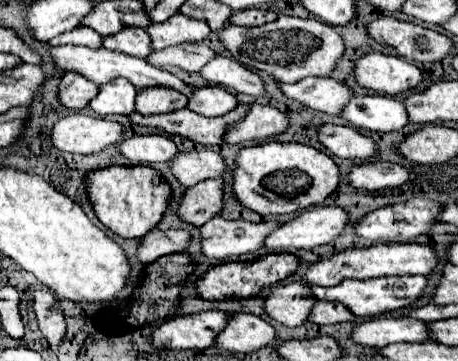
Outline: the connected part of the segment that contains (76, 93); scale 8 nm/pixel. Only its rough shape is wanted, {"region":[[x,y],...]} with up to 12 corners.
{"region":[[66,72],[60,82],[60,102],[80,110],[98,96],[98,86]]}

